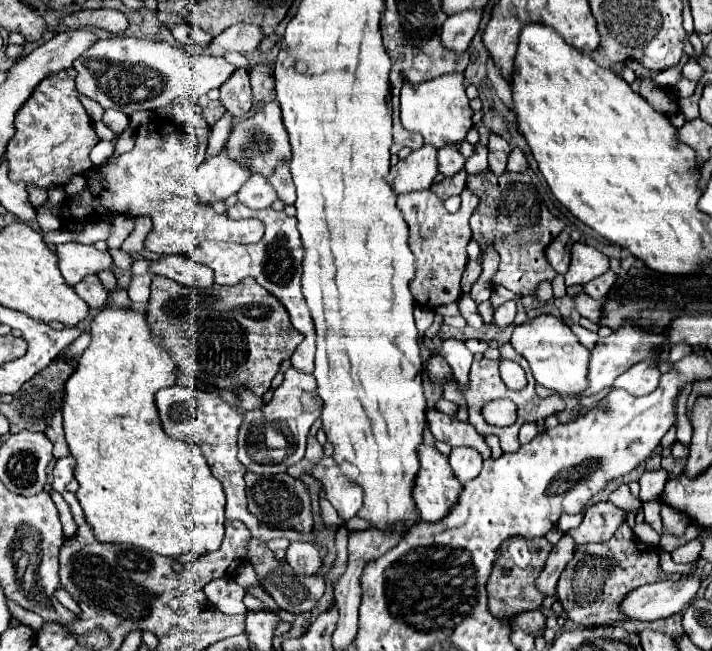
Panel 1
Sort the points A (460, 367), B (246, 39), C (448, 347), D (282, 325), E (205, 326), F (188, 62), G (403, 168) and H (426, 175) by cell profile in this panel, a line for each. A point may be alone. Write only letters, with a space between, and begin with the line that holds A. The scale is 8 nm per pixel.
A C
B
D E
F
G H

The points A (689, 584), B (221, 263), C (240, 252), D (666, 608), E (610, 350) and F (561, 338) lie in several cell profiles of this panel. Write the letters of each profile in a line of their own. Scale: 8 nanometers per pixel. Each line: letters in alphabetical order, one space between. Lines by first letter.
A D
B C
E
F

